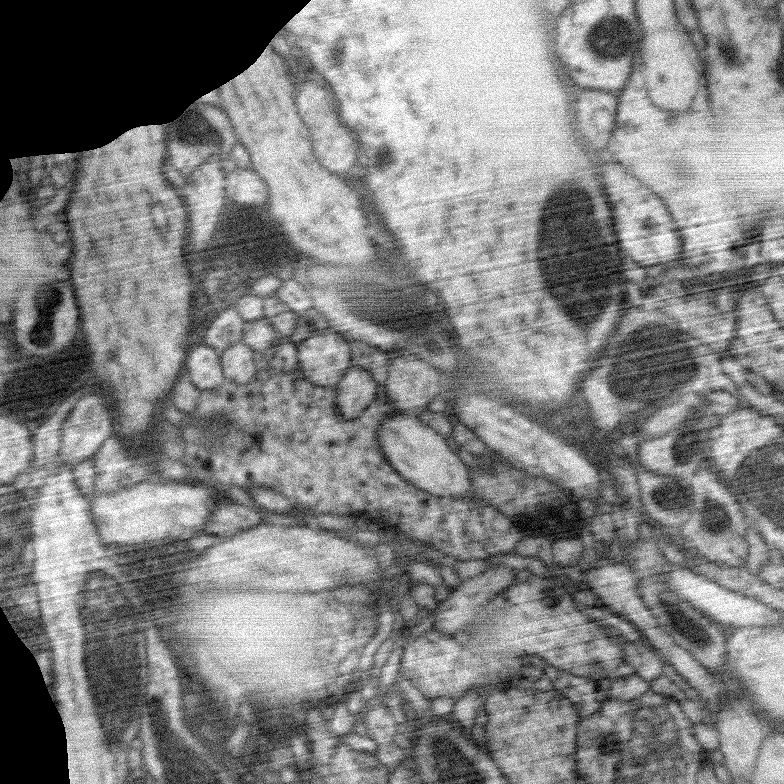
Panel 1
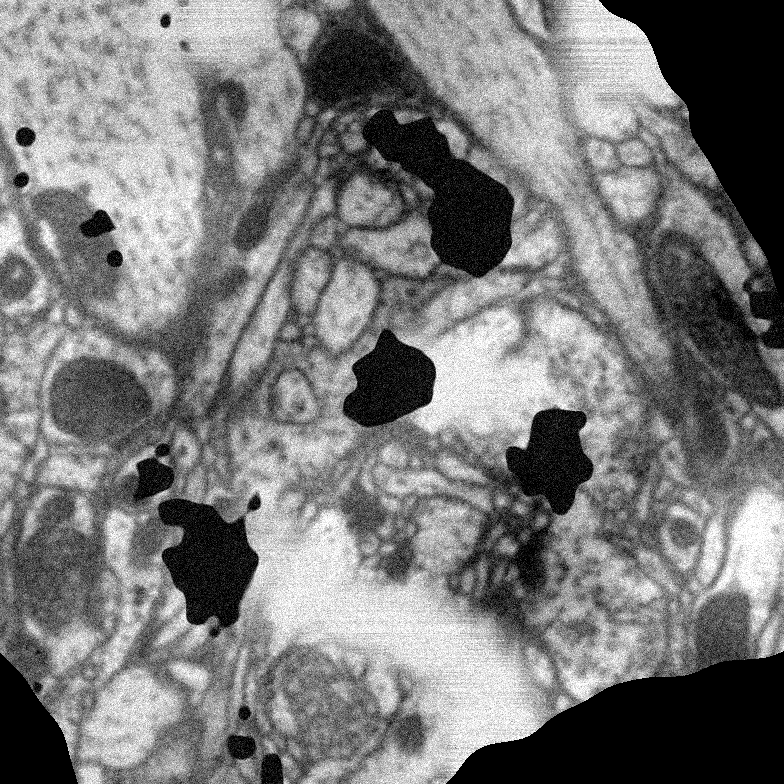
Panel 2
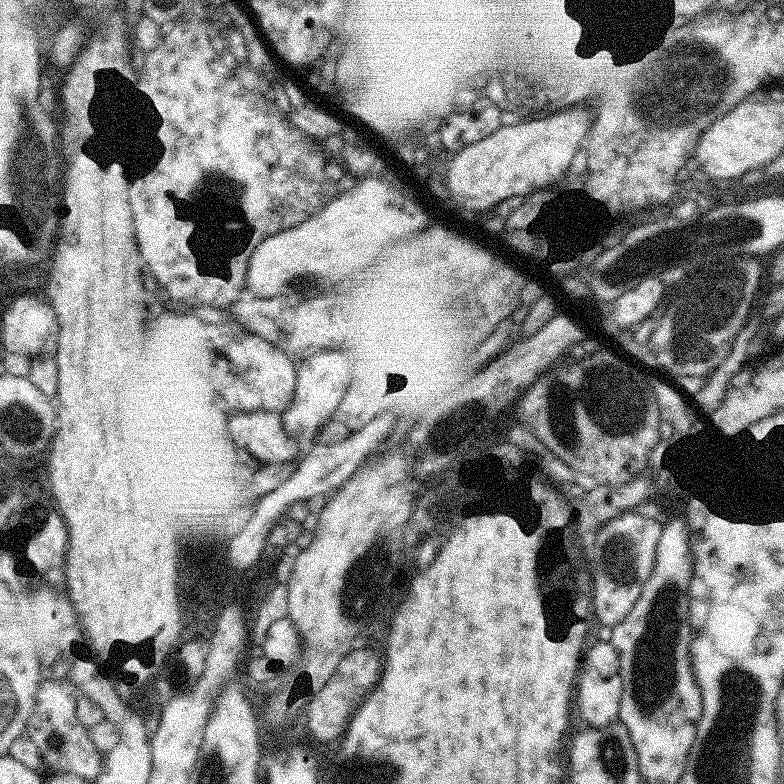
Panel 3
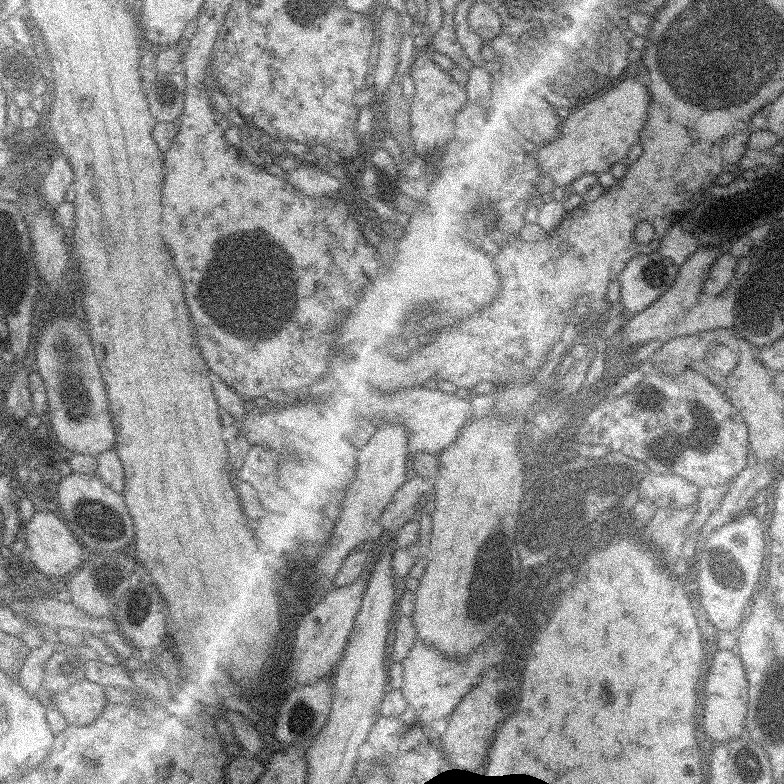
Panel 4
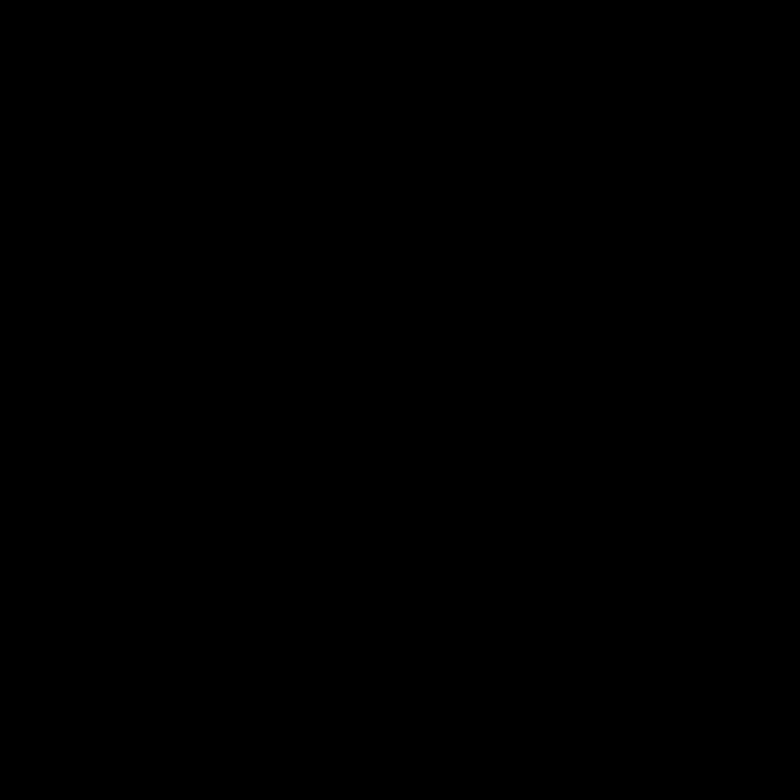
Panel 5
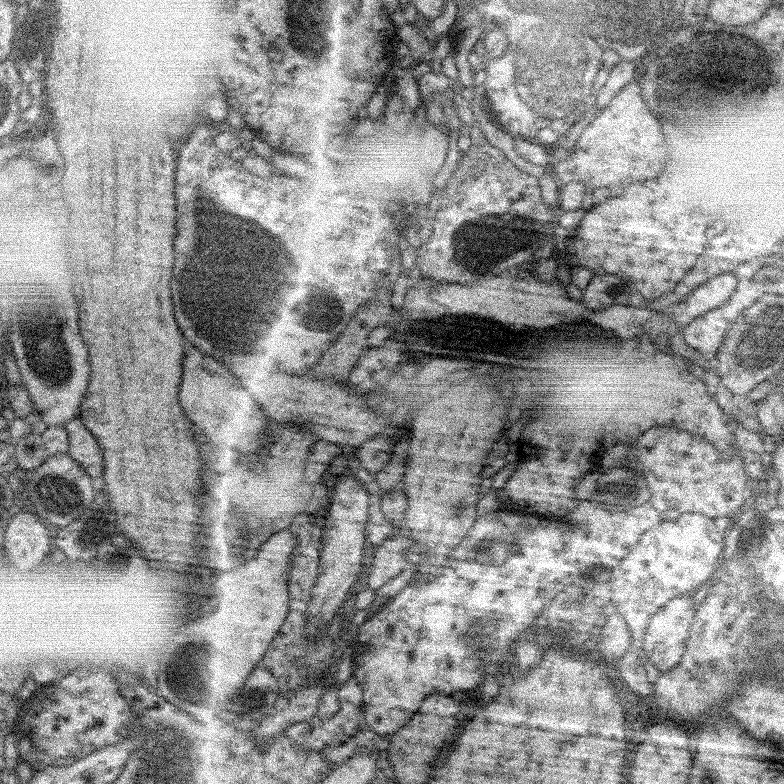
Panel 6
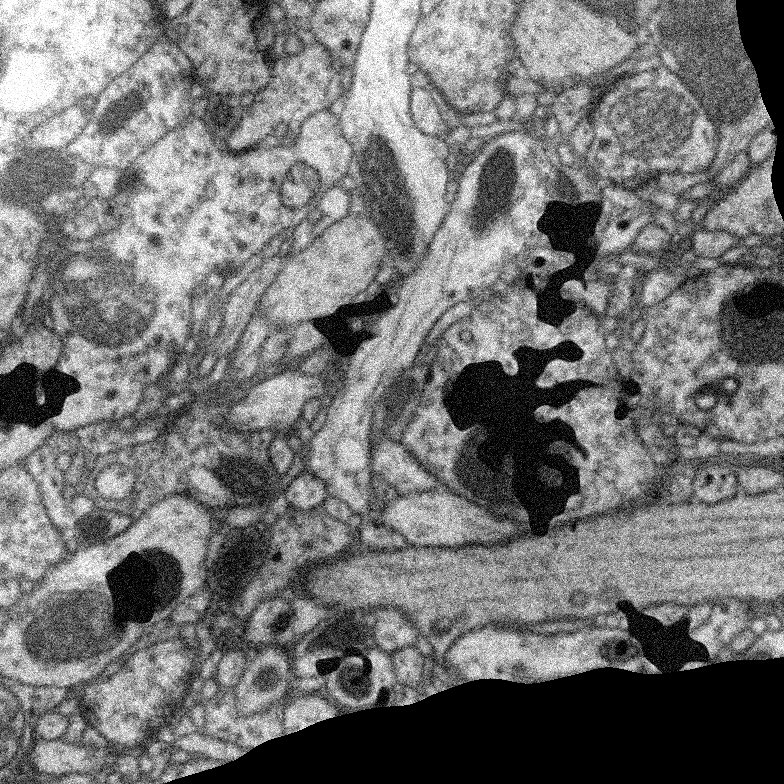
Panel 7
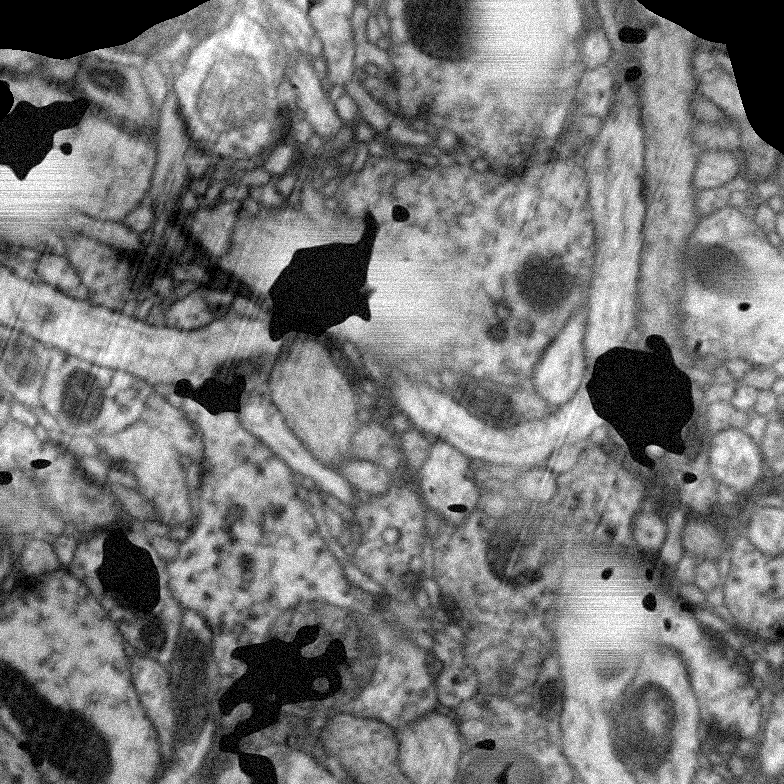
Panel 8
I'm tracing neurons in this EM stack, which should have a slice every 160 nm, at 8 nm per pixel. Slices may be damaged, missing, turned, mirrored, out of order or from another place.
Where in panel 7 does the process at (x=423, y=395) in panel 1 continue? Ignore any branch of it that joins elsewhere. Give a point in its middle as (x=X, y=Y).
(x=390, y=458)

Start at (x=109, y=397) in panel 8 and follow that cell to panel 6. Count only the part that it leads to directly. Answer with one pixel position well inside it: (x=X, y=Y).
(x=705, y=336)

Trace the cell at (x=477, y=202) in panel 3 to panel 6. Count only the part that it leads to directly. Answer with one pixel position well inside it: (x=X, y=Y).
(x=627, y=145)

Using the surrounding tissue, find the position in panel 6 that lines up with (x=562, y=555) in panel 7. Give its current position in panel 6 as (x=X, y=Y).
(x=141, y=263)

